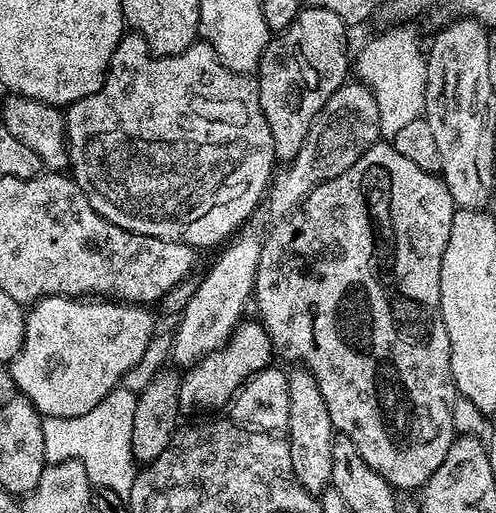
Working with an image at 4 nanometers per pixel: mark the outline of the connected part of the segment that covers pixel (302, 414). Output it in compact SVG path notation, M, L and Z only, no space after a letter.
M292 369L287 379L289 380L289 424L285 434L291 444L293 472L310 494L319 496L331 486L333 444L337 431L333 420L329 420L329 408L322 399L321 388L317 388L317 380L313 380L308 370Z

